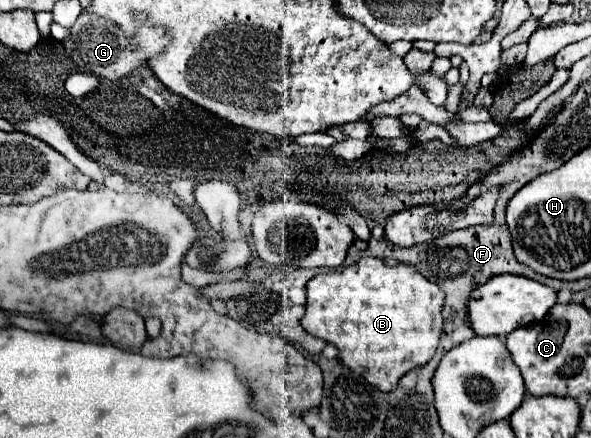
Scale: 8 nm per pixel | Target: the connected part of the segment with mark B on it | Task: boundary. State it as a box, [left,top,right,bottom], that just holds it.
[301,257,445,391]

